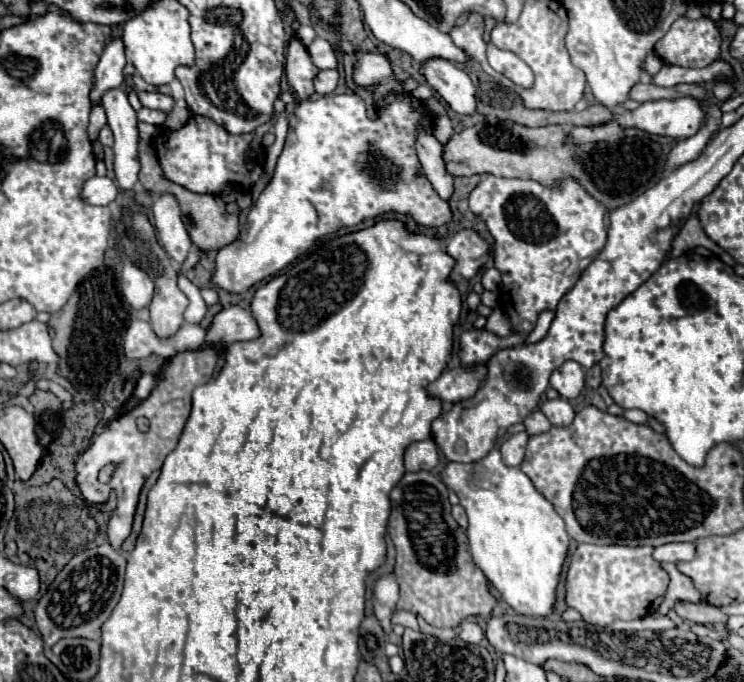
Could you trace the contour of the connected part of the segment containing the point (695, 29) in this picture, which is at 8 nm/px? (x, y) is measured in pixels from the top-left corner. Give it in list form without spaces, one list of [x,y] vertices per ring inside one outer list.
[[[680,17],[656,43],[654,53],[664,63],[686,69],[702,69],[720,55],[720,43],[720,31],[710,19]]]

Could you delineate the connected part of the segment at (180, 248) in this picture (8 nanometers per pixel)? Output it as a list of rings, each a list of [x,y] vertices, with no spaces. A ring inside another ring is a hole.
[[[158,195],[152,205],[154,225],[158,221],[158,239],[166,253],[182,265],[192,249],[192,239],[180,219],[180,207],[172,195]]]

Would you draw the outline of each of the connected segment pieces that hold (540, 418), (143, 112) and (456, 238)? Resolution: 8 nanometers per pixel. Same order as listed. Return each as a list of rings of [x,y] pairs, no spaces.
[[[532,411],[532,413],[524,419],[524,427],[526,427],[526,433],[528,433],[528,435],[540,435],[540,433],[546,433],[552,425],[550,425],[550,421],[544,417],[544,413]]]
[[[142,107],[138,111],[138,119],[144,121],[144,123],[152,123],[152,125],[162,125],[166,121],[166,113],[164,111],[156,111],[156,109],[148,109],[148,107]]]
[[[462,229],[446,239],[446,253],[456,259],[456,267],[450,275],[452,281],[472,279],[488,261],[490,245],[474,229]]]

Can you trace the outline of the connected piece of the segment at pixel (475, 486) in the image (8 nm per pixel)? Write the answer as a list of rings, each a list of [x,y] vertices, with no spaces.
[[[492,449],[484,459],[476,463],[468,463],[468,465],[448,463],[442,471],[442,481],[448,489],[452,489],[458,495],[460,505],[466,509],[468,543],[474,563],[484,571],[488,581],[500,591],[504,601],[522,615],[534,615],[534,617],[550,615],[554,607],[558,577],[570,543],[566,525],[562,517],[556,513],[554,505],[534,487],[534,483],[522,469],[504,465],[498,449]]]

